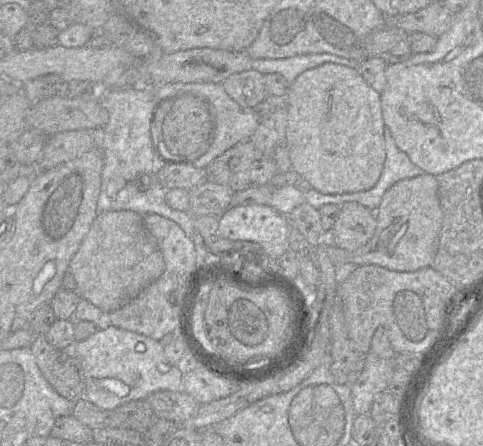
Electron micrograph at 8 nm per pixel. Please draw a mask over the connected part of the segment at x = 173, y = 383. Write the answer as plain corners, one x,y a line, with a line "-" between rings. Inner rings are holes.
110,326
75,342
69,351
77,363
84,397
104,412
130,401
145,400
157,391
184,392
184,375
167,360
160,340

